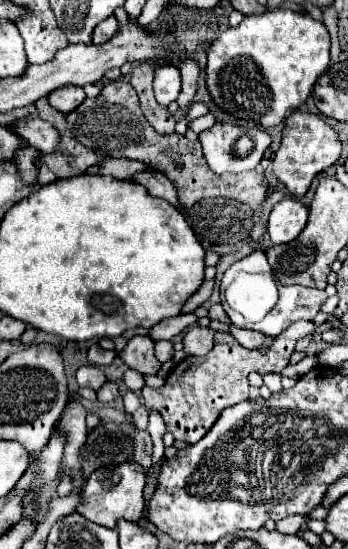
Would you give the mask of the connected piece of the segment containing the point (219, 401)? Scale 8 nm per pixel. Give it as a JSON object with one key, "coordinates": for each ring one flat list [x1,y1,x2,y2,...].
{"coordinates":[[294,322,288,330,284,330,278,338,274,338,274,342,262,350,248,350,244,346,238,344,238,340,230,334,216,334,216,342,214,348,206,354,206,356,186,356,180,364,176,364,176,368,170,372,170,376,166,378,166,384,162,388,142,388,142,398,146,404,150,404,150,408,156,408,166,426,168,432,186,444,194,444,198,442,208,430,210,426,218,420,220,412,232,404,238,404,242,400,248,398,248,374,250,372,258,372,258,374,270,374,270,372,280,372,282,368,286,368,296,340,310,336,314,330,312,322]]}

